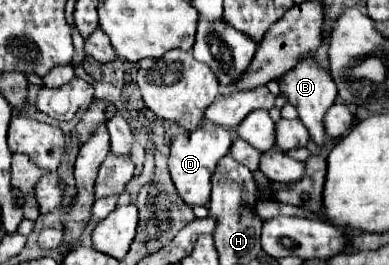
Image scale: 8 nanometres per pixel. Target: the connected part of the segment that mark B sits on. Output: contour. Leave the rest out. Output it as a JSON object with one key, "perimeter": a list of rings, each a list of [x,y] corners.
{"perimeter":[[[304,56],[290,72],[286,72],[280,80],[280,92],[282,96],[298,110],[300,120],[304,122],[304,126],[308,128],[312,140],[316,144],[324,144],[326,142],[326,132],[324,132],[324,114],[328,112],[328,108],[336,102],[336,84],[332,82],[328,70],[324,70],[312,56]]]}

